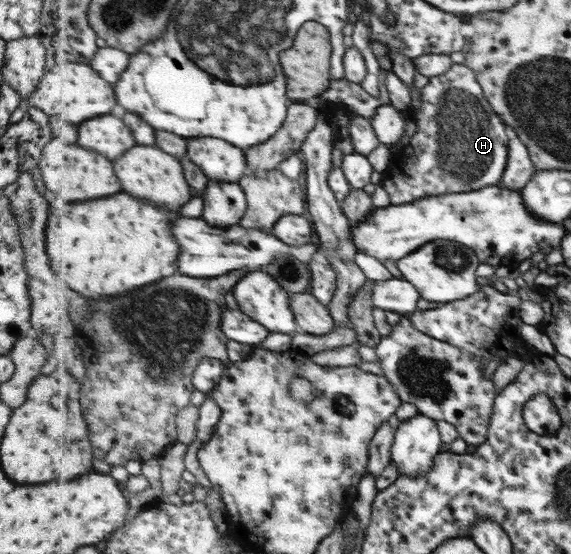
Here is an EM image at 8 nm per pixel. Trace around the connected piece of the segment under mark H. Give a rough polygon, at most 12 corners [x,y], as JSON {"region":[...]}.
{"region":[[477,74],[430,77],[381,185],[403,205],[504,179],[510,128]]}

